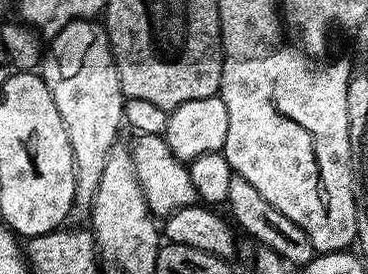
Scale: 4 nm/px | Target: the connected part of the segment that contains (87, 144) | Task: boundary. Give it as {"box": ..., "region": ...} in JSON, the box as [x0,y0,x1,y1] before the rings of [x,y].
{"box":[39,19,126,213],"region":[[[92,19],[73,20],[63,30],[48,41],[39,64],[39,75],[45,79],[47,90],[51,90],[51,98],[55,98],[55,110],[59,110],[59,118],[63,118],[64,129],[67,130],[68,142],[71,143],[73,155],[73,173],[75,174],[75,198],[73,212],[88,213],[93,206],[95,190],[99,190],[99,177],[103,174],[103,166],[107,164],[109,151],[118,141],[117,131],[123,128],[126,97],[121,95],[121,83],[117,67],[113,61],[113,52],[109,49],[109,33],[100,23]]]}

